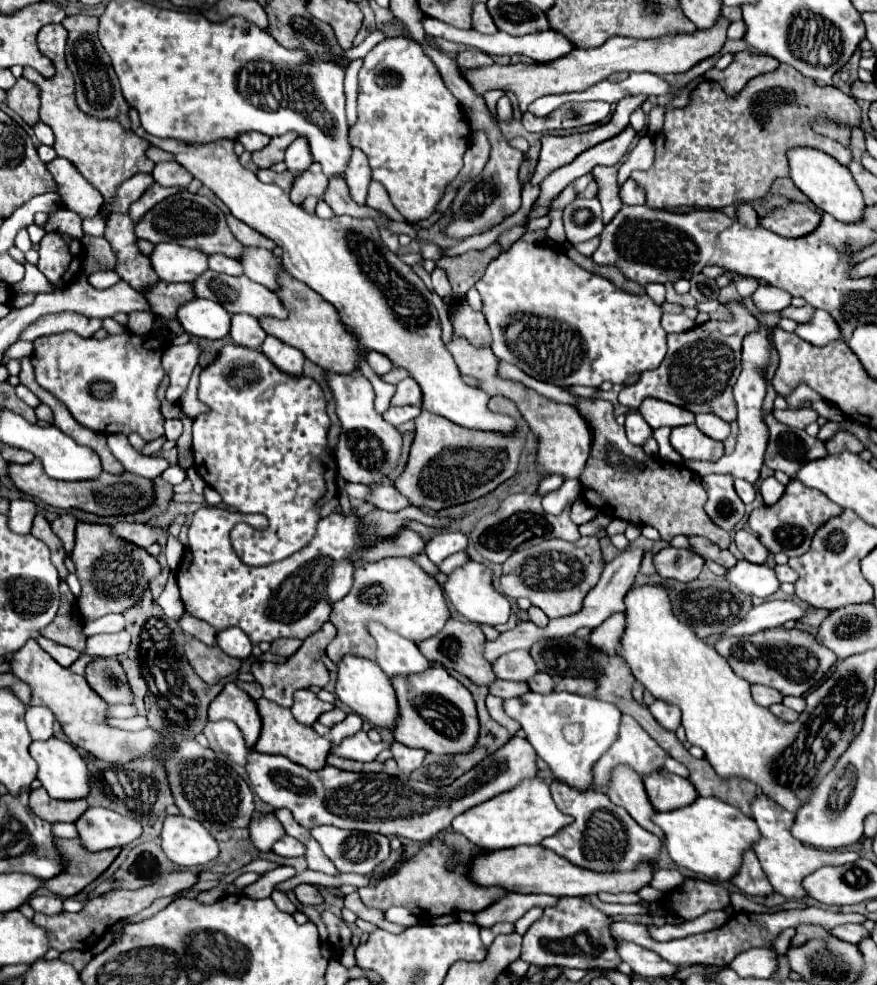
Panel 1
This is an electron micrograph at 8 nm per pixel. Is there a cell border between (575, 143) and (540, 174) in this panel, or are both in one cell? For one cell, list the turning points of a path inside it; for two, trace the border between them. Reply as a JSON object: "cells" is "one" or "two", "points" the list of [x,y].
{"cells":"one","points":[[559,154]]}

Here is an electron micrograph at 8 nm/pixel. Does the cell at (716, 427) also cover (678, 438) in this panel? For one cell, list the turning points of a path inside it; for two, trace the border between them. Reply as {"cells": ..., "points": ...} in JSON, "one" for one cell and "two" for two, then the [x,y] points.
{"cells":"two","points":[[695,423],[706,436],[723,441]]}

